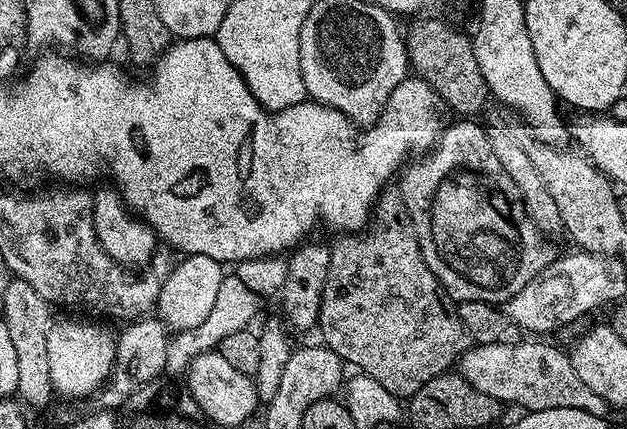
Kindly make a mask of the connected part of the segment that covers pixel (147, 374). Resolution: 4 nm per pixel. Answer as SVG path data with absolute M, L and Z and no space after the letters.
M142 316L130 321L125 331L116 335L117 351L109 377L96 395L96 404L102 411L114 411L125 405L125 401L143 386L156 383L157 377L165 374L167 344L171 334L157 316Z

